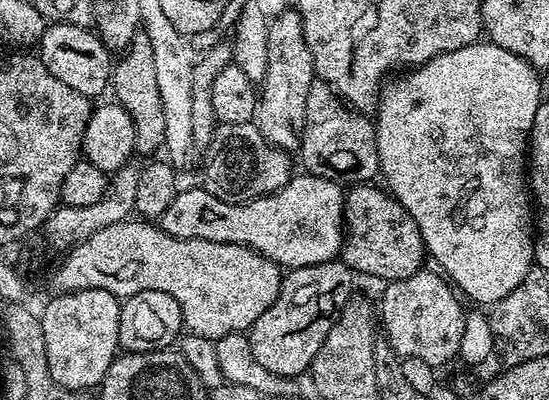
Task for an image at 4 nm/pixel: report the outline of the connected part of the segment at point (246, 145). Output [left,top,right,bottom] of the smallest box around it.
[204,122,292,204]

